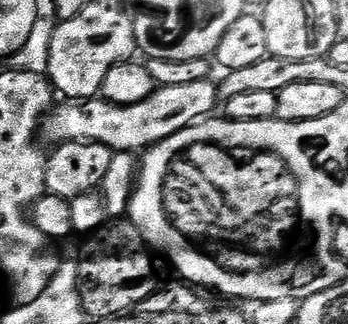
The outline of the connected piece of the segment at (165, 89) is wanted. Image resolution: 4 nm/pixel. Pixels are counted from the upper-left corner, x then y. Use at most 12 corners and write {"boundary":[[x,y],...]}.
{"boundary":[[212,78],[154,86],[121,105],[65,101],[43,120],[50,144],[146,149],[212,116]]}

